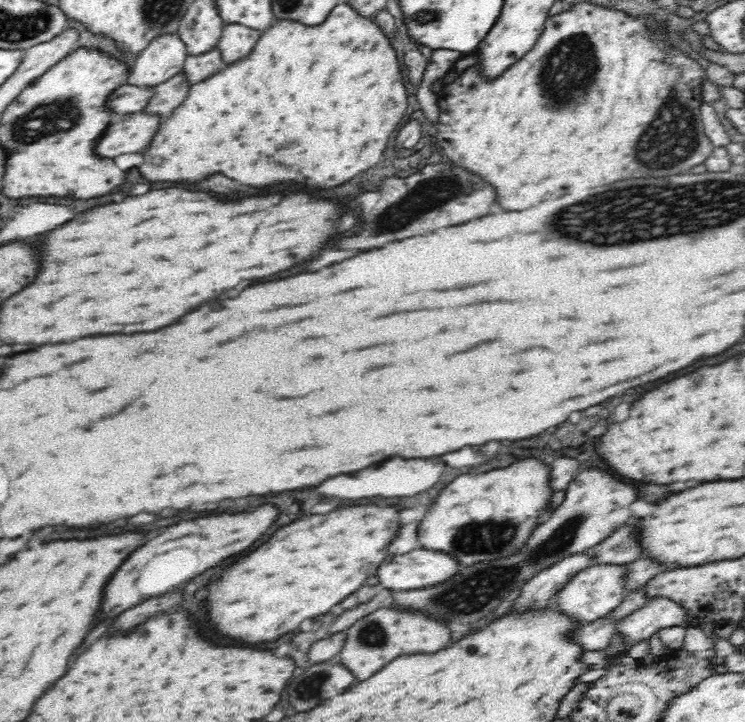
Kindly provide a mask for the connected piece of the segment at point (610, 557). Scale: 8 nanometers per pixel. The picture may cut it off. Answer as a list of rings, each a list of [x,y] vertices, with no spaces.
[[[632,524],[622,526],[618,532],[602,540],[600,544],[593,546],[589,552],[594,552],[593,564],[627,564],[641,558],[643,550],[638,548],[634,540]]]

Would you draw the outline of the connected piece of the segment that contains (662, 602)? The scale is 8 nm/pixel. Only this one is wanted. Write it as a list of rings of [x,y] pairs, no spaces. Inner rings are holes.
[[[664,597],[651,598],[643,608],[620,621],[616,635],[624,635],[630,646],[648,641],[653,634],[674,626],[688,627],[688,615],[682,606]]]

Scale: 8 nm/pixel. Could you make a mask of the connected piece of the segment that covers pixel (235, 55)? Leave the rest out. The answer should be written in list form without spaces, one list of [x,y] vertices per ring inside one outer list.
[[[226,24],[218,41],[217,48],[222,60],[230,65],[248,56],[260,38],[260,31],[242,24]]]

